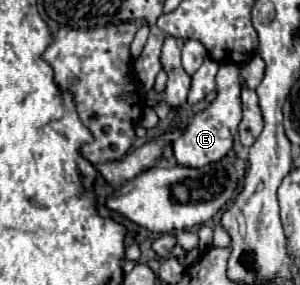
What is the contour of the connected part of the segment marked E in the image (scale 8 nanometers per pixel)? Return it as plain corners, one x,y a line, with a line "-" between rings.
230,63
220,65
216,75
216,99
204,111
196,113
182,129
182,135
174,141
174,157
180,165
204,167
208,163
220,161
232,149
234,135
238,133
238,123
242,119
240,89
242,89
240,69

